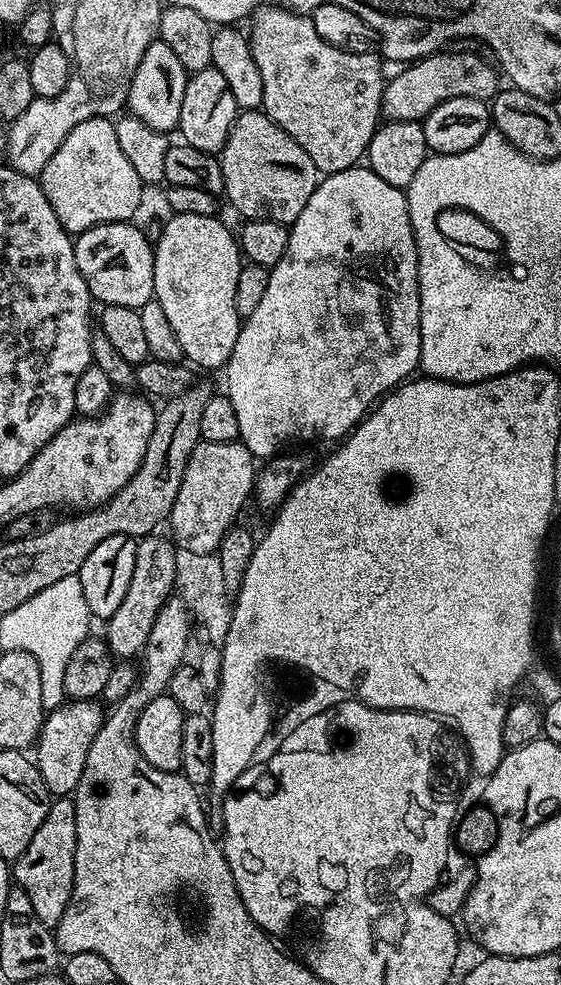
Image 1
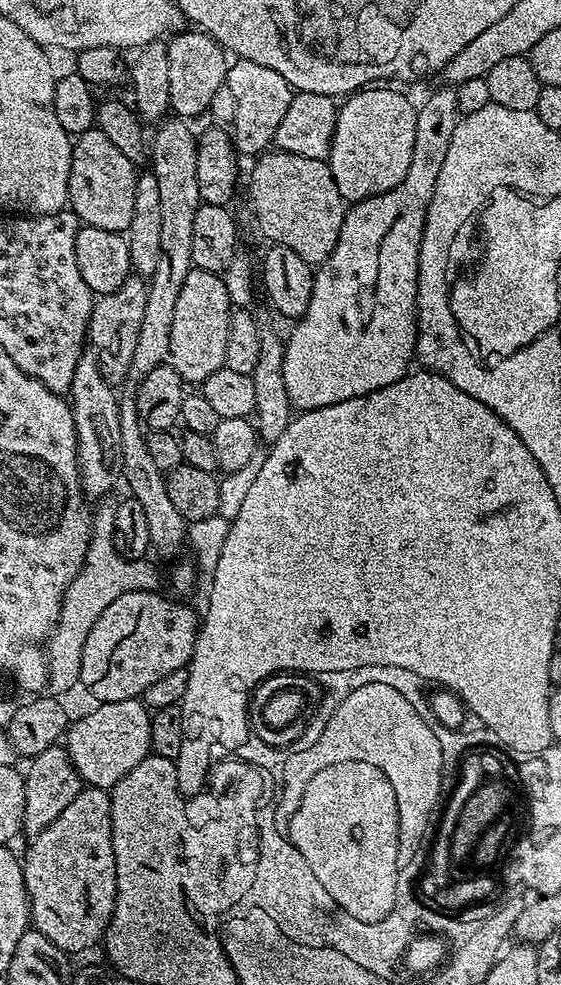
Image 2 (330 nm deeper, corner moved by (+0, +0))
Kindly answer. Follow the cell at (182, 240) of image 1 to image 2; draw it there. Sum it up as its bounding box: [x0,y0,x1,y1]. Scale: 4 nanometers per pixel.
[170,267,230,385]

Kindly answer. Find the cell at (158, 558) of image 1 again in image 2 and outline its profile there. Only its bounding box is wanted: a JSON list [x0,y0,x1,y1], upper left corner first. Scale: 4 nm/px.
[80,591,198,704]

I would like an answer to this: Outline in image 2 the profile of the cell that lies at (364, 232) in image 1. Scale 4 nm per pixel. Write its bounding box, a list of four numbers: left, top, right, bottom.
[282,86,462,410]

